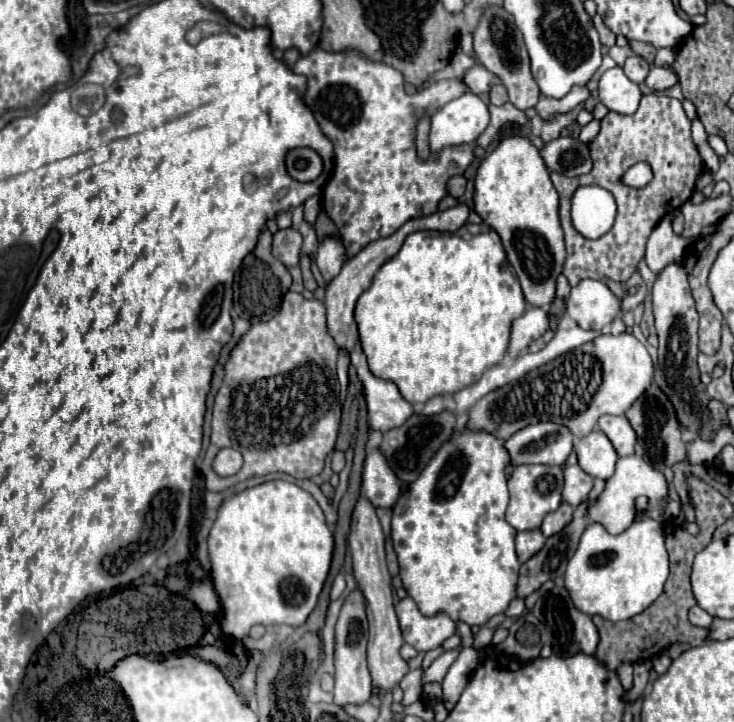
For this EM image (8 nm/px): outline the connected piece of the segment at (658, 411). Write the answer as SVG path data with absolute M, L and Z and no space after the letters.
M651 385L633 405L631 409L625 413L625 417L631 421L635 433L637 433L637 455L649 463L653 469L657 471L663 471L665 467L673 467L675 463L681 463L685 461L685 443L681 439L681 433L683 433L683 427L677 419L677 413L673 409L673 405L669 403L667 395L657 387L657 385Z

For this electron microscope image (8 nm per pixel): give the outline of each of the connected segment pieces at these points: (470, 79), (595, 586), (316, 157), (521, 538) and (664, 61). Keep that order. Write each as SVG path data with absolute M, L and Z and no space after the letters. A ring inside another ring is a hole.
M477 65L465 73L465 83L469 85L469 89L473 93L479 95L479 93L489 91L489 87L493 87L493 85L501 85L501 79L495 73L487 71L483 65Z
M637 497L635 509L635 521L619 535L611 535L601 523L589 523L585 527L579 547L569 559L565 571L565 587L579 611L601 615L609 621L621 621L647 609L663 593L663 585L669 575L663 523L647 515L647 497ZM641 513L645 513L643 519L639 519Z
M301 147L301 149L293 149L289 155L287 155L287 171L289 171L289 175L293 177L293 179L297 179L297 181L313 181L313 179L317 179L319 175L321 175L321 171L323 171L323 159L321 159L321 155L317 153L317 151L313 151L313 149L309 149L309 147ZM299 159L303 159L305 163L307 163L307 167L303 167L303 169L299 169L299 167L295 167L295 161L299 161Z
M539 529L517 533L515 547L517 547L517 559L519 559L519 563L529 561L535 553L539 553L543 549L543 545L545 545L545 537L543 537L543 533Z
M678 47L661 48L657 50L654 64L657 66L670 66L676 59Z

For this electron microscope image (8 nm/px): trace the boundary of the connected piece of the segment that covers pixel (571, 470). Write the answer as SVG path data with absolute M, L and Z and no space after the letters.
M567 465L565 467L565 489L563 499L577 507L583 501L587 501L589 491L593 489L593 477L587 475L579 465Z

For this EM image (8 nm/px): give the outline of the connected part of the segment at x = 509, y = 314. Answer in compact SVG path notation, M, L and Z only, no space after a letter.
M465 223L455 233L411 233L399 253L381 265L371 287L359 297L355 321L371 373L393 381L409 403L425 403L437 395L457 393L473 385L487 367L501 363L511 323L523 313L525 297L497 231L485 223Z

